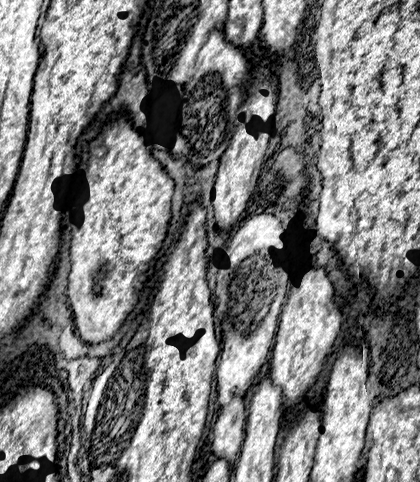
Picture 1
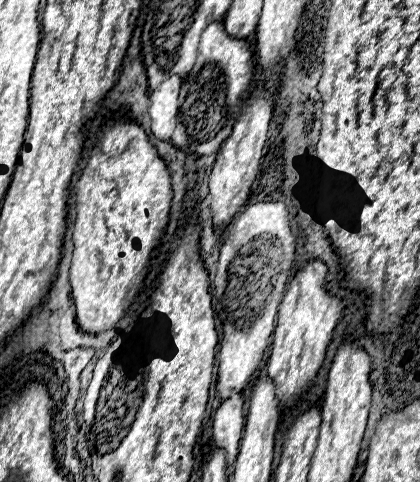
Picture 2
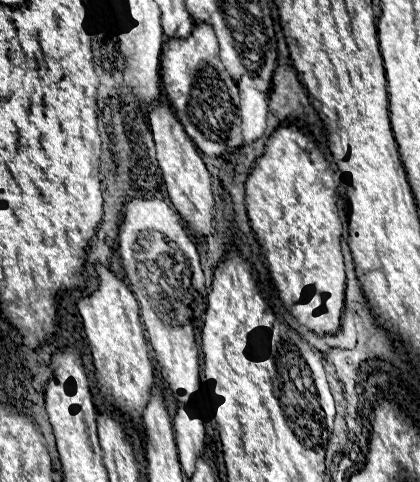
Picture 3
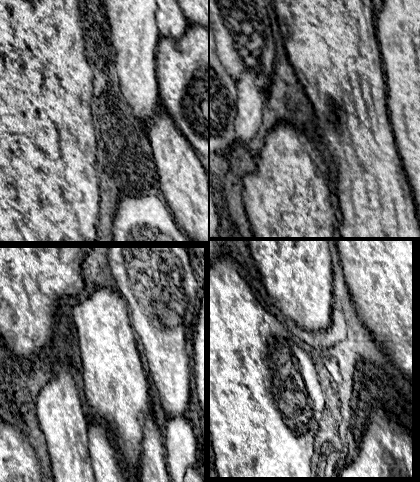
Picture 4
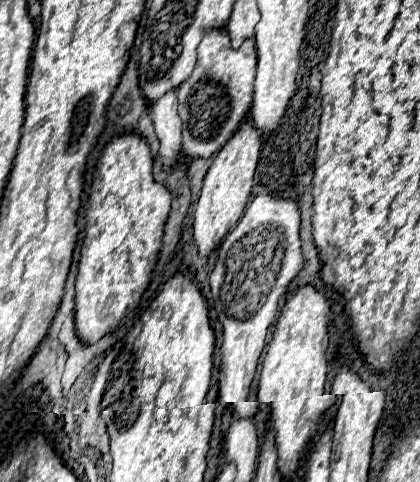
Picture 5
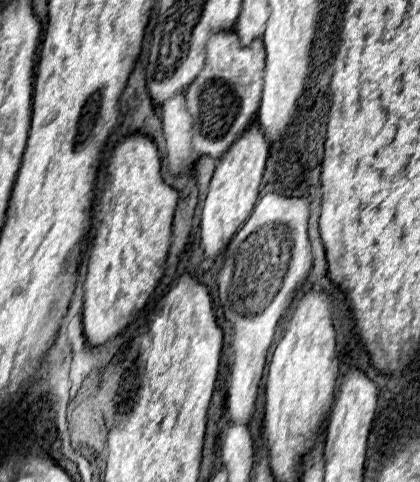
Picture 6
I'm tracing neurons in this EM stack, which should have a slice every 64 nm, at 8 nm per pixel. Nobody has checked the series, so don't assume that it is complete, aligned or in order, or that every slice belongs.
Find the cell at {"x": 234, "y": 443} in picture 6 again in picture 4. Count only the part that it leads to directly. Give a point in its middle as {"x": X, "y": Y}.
{"x": 180, "y": 440}

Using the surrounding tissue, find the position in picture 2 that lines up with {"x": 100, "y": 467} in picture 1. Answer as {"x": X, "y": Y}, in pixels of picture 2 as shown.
{"x": 98, "y": 456}

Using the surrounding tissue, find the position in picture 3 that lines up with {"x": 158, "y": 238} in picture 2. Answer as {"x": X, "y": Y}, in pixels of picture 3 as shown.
{"x": 261, "y": 238}

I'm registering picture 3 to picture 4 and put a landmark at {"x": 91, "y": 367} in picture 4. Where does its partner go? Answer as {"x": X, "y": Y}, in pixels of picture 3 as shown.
{"x": 98, "y": 360}

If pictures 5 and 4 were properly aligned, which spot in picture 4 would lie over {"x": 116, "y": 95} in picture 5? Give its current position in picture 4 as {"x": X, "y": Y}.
{"x": 295, "y": 89}

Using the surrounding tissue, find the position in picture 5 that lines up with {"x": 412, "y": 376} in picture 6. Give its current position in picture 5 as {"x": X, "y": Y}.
{"x": 405, "y": 377}

